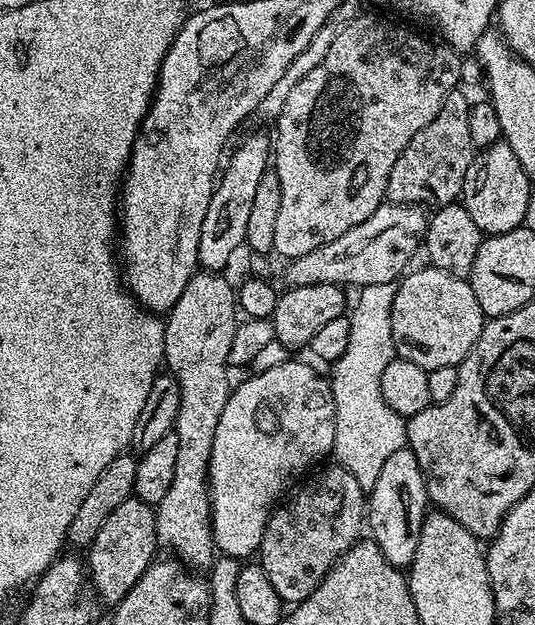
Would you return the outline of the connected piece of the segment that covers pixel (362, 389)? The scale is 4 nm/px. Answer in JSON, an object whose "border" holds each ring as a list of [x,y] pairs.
{"border":[[[384,283],[383,285],[367,285],[356,292],[357,304],[352,304],[349,324],[351,325],[351,337],[347,341],[347,349],[343,352],[343,357],[339,357],[331,365],[331,384],[334,397],[334,423],[335,435],[332,454],[337,455],[336,462],[340,466],[346,467],[359,481],[359,485],[367,493],[373,490],[375,481],[379,481],[379,473],[391,457],[403,446],[405,442],[405,421],[406,416],[395,413],[387,401],[383,401],[381,392],[381,377],[383,369],[395,357],[393,350],[393,338],[391,337],[391,305],[395,305],[395,293],[397,283]]]}

